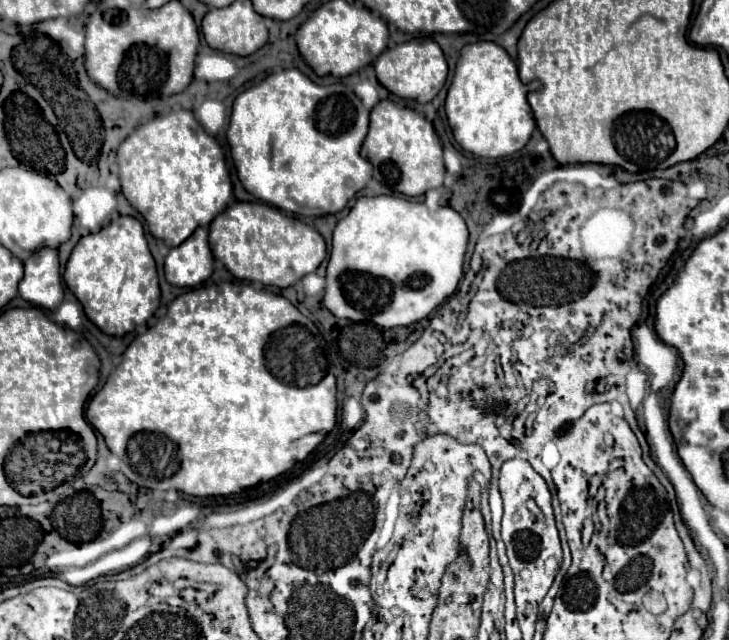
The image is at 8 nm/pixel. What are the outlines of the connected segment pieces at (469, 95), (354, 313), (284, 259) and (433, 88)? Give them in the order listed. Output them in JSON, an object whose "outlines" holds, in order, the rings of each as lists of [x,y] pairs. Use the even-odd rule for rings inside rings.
{"outlines":[[[[479,41],[461,49],[455,77],[447,93],[445,111],[455,141],[479,157],[505,157],[523,149],[535,129],[535,117],[527,103],[529,87],[521,83],[517,65],[507,51],[491,41]]],[[[395,195],[359,197],[349,215],[335,225],[325,275],[327,285],[323,305],[339,319],[373,321],[385,329],[419,323],[455,293],[459,279],[463,277],[467,241],[467,225],[451,207],[439,207],[431,211],[421,201],[409,201]]],[[[243,201],[229,205],[213,219],[209,245],[215,259],[219,259],[237,279],[259,281],[281,289],[295,285],[303,275],[313,273],[327,255],[325,239],[313,227],[271,205]]],[[[413,39],[401,45],[395,45],[379,55],[375,61],[375,73],[379,83],[391,93],[403,99],[415,99],[419,103],[429,103],[445,85],[447,79],[447,61],[441,47],[433,39]]]]}

